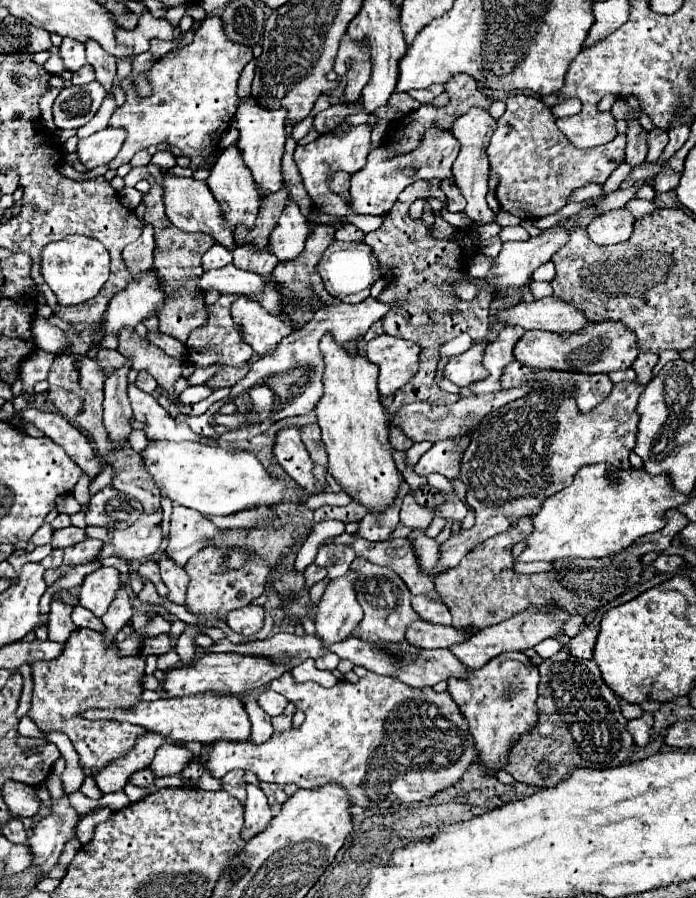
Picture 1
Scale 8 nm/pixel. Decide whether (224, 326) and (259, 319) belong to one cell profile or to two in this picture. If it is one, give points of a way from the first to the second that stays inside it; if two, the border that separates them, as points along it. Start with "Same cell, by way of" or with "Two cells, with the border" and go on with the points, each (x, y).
Two cells, with the border (241, 296), (231, 306), (230, 313), (233, 315), (233, 320), (237, 321), (243, 340), (253, 348), (256, 357)

